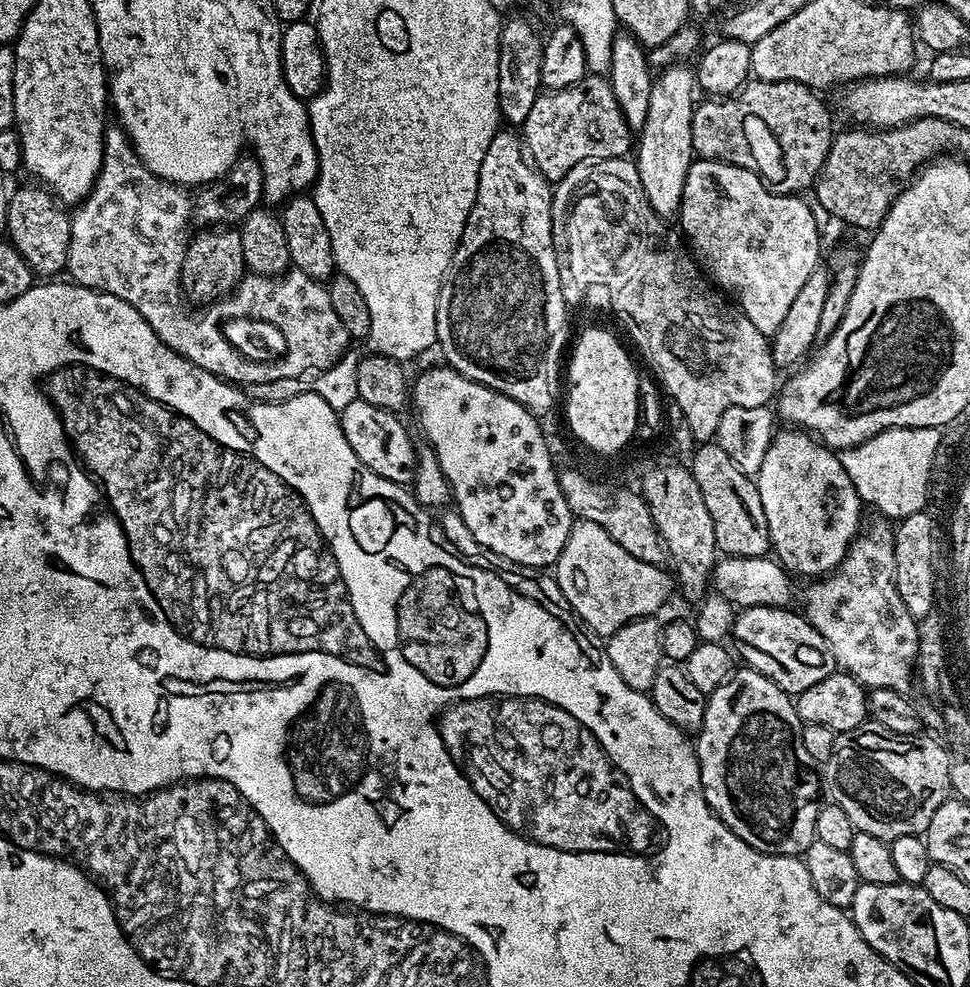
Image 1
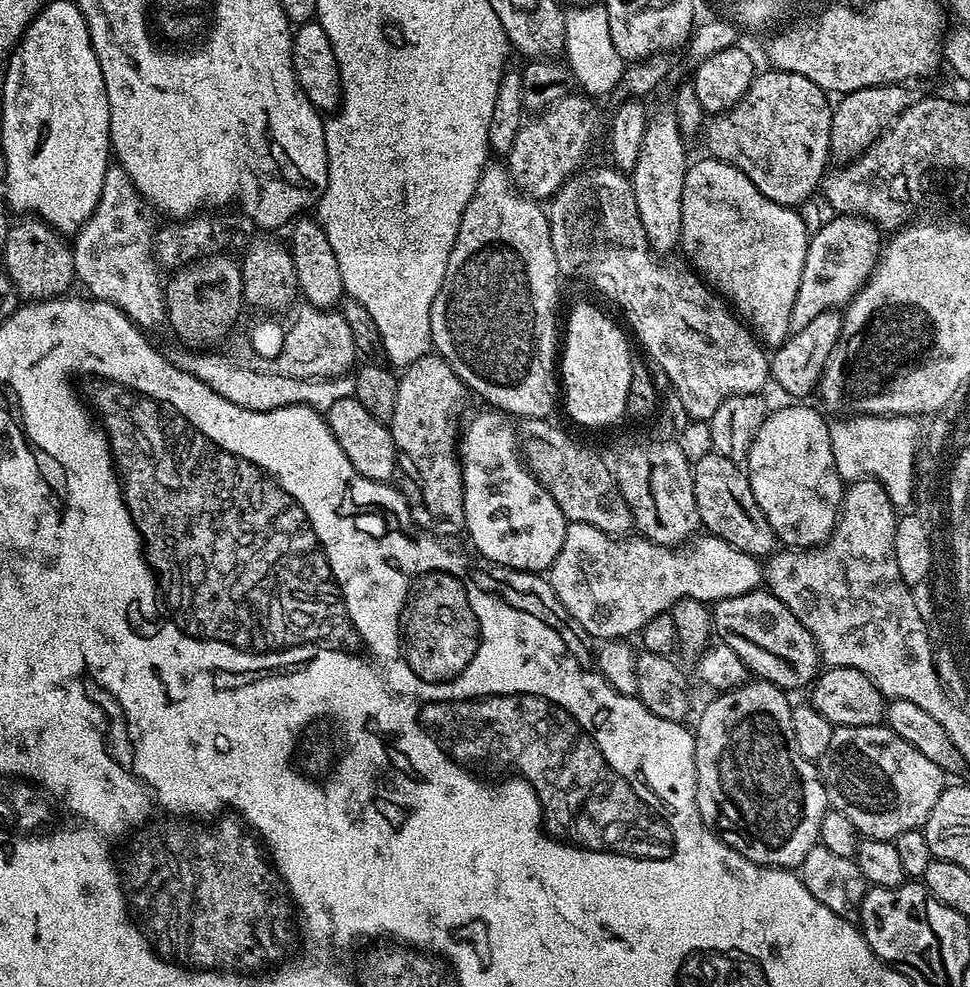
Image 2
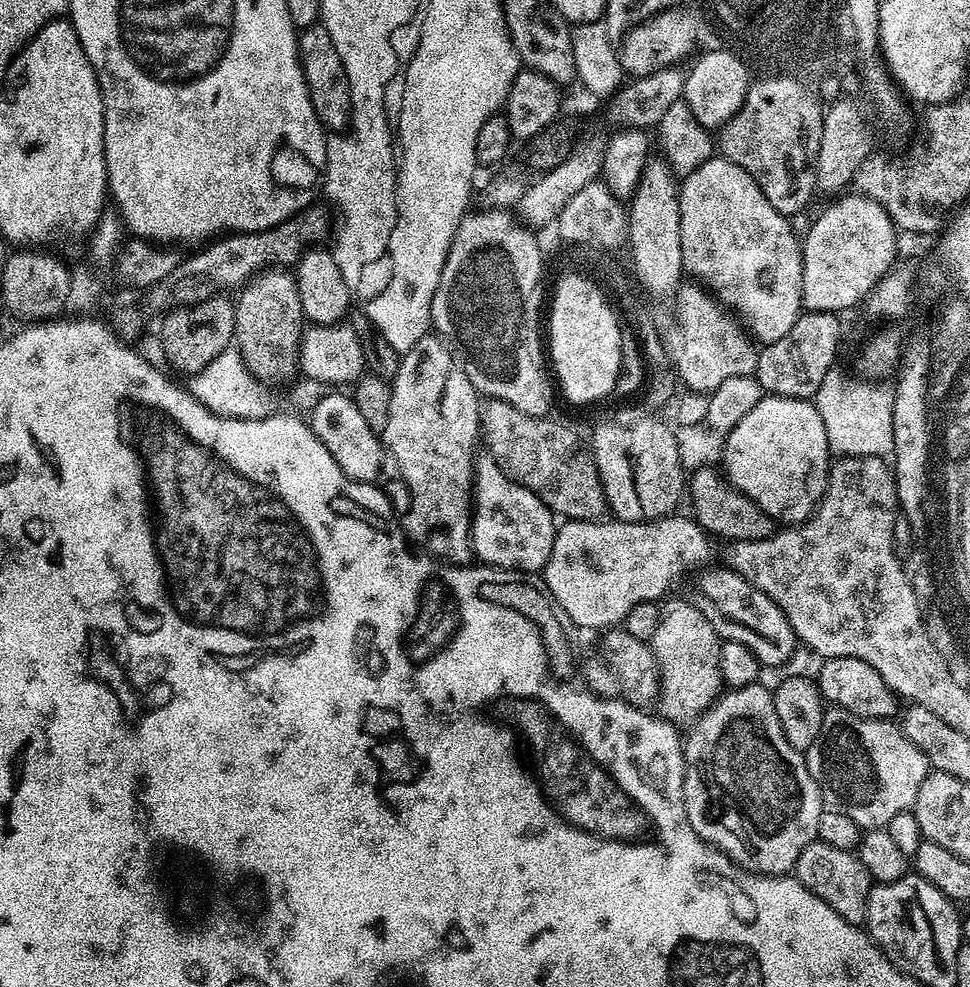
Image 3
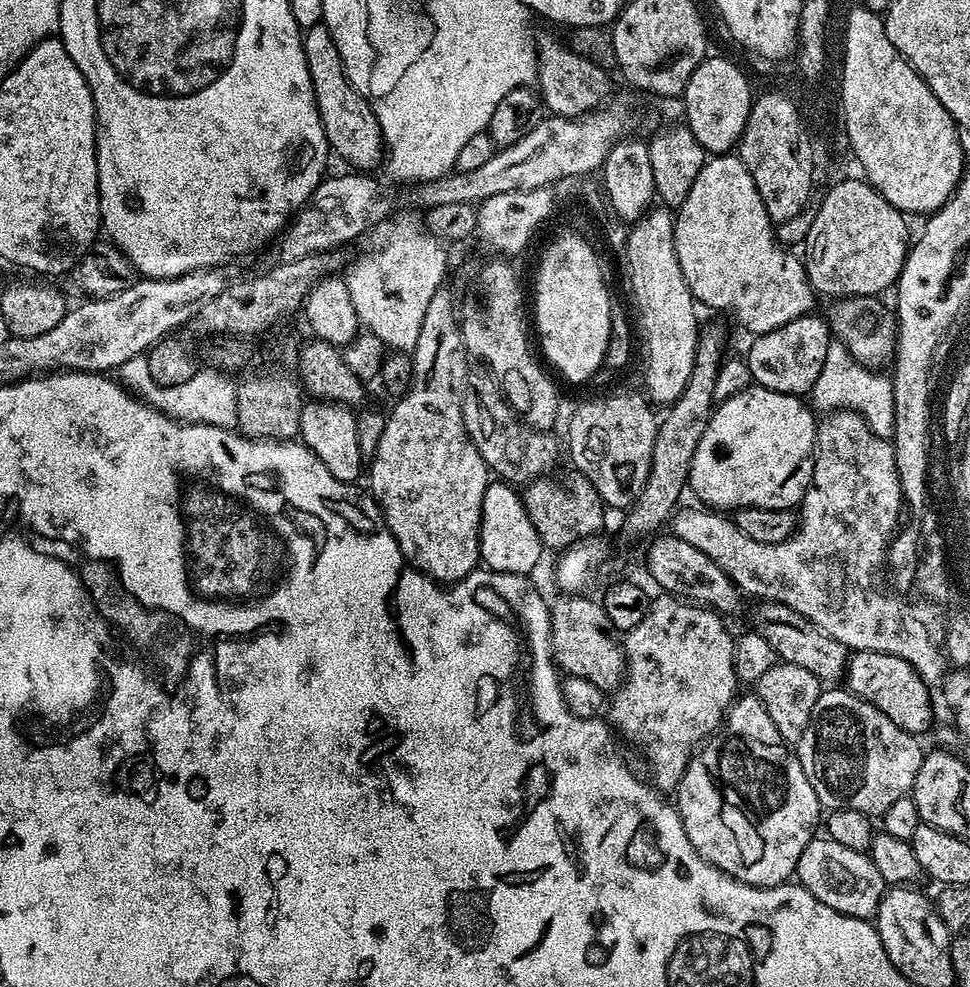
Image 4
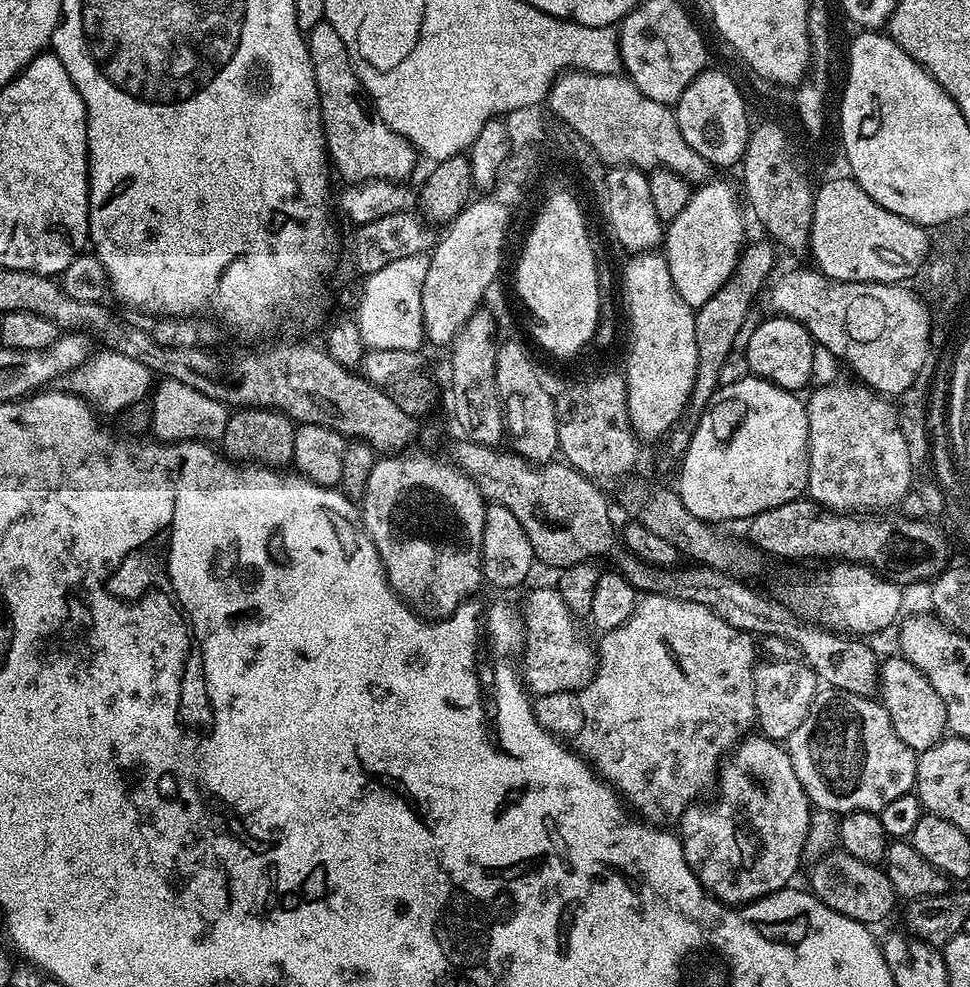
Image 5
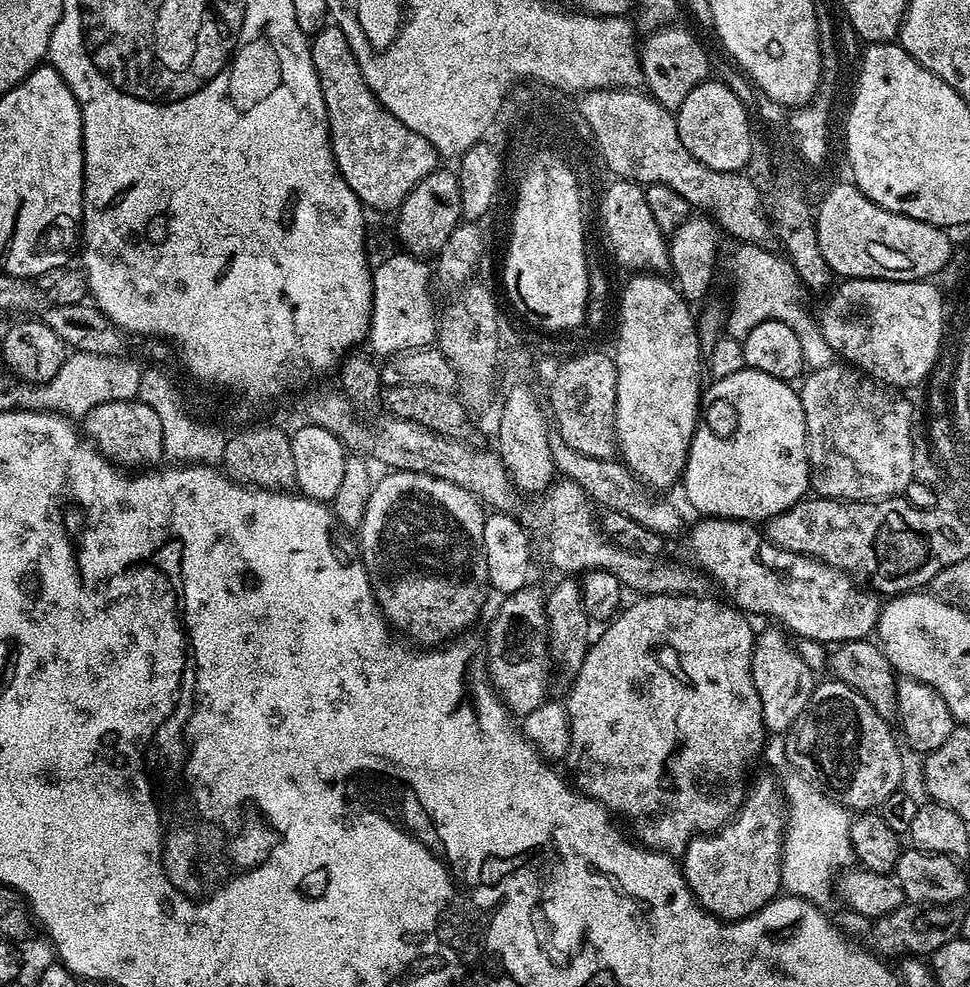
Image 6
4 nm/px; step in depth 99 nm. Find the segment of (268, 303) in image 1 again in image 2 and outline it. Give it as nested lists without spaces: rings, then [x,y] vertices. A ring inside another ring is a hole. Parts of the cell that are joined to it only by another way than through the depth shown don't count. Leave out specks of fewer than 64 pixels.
[[[109,166],[102,182],[98,206],[92,217],[75,233],[71,250],[76,280],[84,283],[84,288],[88,291],[85,293],[93,300],[105,300],[106,303],[122,309],[137,328],[149,330],[148,328],[165,327],[167,310],[164,301],[165,285],[162,280],[160,282],[161,273],[154,263],[154,224],[148,221],[144,208],[146,209],[146,201],[133,186],[126,170],[119,166]],[[303,307],[297,310],[292,325],[287,325],[284,352],[278,359],[278,372],[307,378],[343,377],[351,373],[358,353],[354,346],[354,334],[350,334],[350,326],[346,326],[343,315],[327,308]]]

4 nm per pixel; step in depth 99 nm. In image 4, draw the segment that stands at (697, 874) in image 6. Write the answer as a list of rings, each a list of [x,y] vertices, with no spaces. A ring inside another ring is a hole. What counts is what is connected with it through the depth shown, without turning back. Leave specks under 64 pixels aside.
[[[755,694],[748,696],[741,695],[733,700],[731,708],[728,709],[723,726],[716,729],[711,736],[716,740],[716,790],[710,784],[710,778],[706,774],[706,768],[698,766],[693,760],[688,763],[684,776],[680,780],[680,787],[674,796],[674,803],[682,818],[682,826],[686,830],[686,838],[690,838],[690,846],[694,846],[694,850],[708,864],[714,865],[718,870],[722,870],[727,876],[733,876],[738,882],[749,884],[751,888],[774,888],[777,884],[783,884],[795,873],[796,863],[802,854],[802,850],[806,850],[806,846],[812,839],[816,828],[816,823],[822,820],[822,805],[820,800],[814,794],[814,786],[810,786],[810,778],[806,778],[806,774],[800,765],[800,757],[795,751],[784,741],[782,734],[778,734],[778,730],[774,730],[774,722],[770,722],[770,714],[766,714],[766,706],[762,706],[760,699]]]

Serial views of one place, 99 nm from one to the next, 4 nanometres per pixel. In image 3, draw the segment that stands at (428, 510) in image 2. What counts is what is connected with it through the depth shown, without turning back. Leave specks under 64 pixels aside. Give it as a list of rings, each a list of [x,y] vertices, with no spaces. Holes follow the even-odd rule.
[[[435,334],[423,336],[408,352],[403,353],[400,369],[395,378],[390,382],[392,385],[392,397],[390,398],[390,418],[386,418],[386,426],[382,433],[382,444],[386,449],[390,460],[396,463],[396,468],[400,471],[400,476],[404,479],[404,484],[408,487],[408,513],[402,516],[402,527],[407,539],[413,545],[425,544],[427,551],[433,557],[444,562],[451,562],[456,566],[464,566],[469,563],[468,555],[473,555],[472,547],[472,514],[474,511],[474,467],[472,468],[472,447],[478,444],[480,435],[480,406],[481,401],[476,400],[478,389],[470,382],[470,378],[464,373],[463,367],[458,363],[453,349],[441,337]]]

